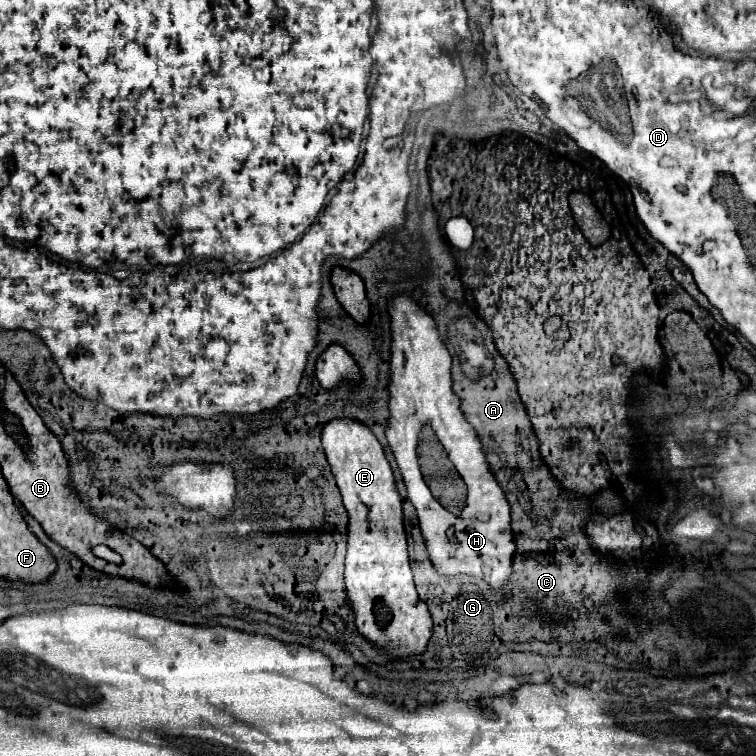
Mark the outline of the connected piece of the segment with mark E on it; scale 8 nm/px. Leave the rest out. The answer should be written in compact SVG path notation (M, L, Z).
M354 418L326 422L320 440L348 512L346 590L348 604L356 614L358 632L394 658L420 654L432 636L432 620L414 588L402 522L402 500L384 448L372 430Z

